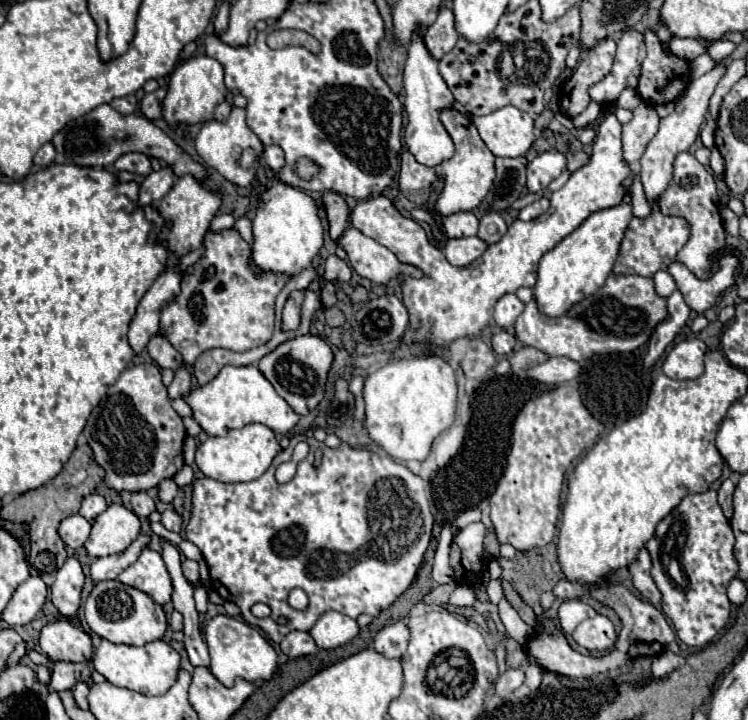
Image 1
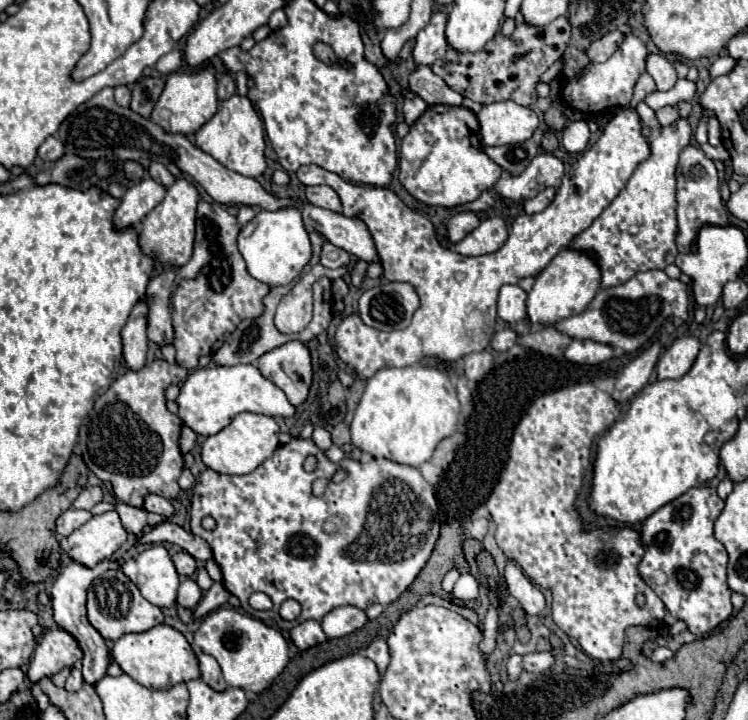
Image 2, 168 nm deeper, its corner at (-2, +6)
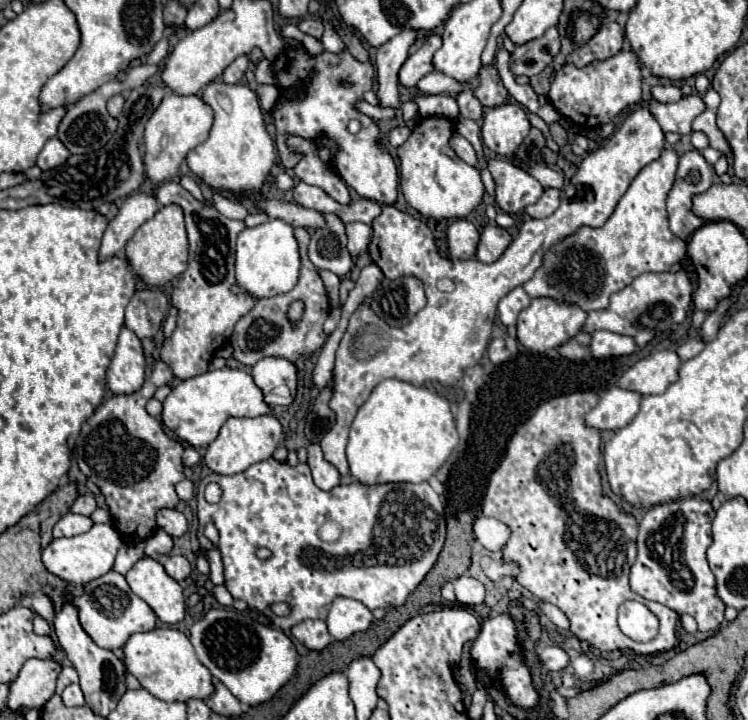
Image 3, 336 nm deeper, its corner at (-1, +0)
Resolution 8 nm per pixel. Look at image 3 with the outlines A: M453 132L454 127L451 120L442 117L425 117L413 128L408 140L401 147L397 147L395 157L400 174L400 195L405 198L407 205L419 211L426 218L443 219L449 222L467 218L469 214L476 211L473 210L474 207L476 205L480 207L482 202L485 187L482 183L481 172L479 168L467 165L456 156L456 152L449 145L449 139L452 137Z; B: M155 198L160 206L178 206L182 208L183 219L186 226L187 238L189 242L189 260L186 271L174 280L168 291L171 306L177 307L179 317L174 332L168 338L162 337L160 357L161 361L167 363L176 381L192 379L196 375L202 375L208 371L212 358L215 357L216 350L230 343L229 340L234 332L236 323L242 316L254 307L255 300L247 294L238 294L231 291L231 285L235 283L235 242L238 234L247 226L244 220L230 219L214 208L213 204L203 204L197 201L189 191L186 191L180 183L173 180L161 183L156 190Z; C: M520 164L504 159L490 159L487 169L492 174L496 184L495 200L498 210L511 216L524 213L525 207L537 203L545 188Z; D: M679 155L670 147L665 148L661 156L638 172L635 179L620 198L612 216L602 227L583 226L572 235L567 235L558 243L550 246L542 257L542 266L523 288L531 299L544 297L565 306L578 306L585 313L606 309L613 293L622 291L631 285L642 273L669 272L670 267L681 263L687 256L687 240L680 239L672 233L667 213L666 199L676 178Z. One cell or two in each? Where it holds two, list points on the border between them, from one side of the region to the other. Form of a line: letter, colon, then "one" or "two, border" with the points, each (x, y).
A: one
B: one
C: one
D: one

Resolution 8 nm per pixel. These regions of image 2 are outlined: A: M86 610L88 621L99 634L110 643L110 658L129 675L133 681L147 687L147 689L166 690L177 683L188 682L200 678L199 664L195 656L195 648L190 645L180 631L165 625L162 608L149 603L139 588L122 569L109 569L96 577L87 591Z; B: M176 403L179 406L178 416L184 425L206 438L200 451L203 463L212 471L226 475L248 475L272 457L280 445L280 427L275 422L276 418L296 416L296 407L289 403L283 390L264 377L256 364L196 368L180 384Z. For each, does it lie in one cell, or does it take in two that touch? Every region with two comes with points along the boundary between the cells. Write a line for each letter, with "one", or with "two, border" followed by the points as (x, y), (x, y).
A: two, border (162, 624), (156, 624), (141, 632), (125, 633), (110, 643)
B: two, border (275, 418), (257, 412), (240, 412), (223, 428), (206, 438)

